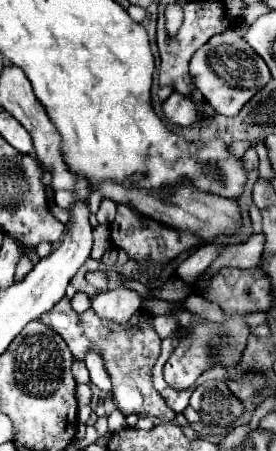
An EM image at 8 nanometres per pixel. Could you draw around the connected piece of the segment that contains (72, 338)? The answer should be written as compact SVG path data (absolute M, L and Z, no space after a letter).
M64 299L58 305L54 305L54 317L40 317L40 319L44 325L52 327L56 333L62 335L62 339L68 343L76 359L84 359L90 347L102 353L106 369L112 377L114 403L124 415L130 413L152 415L164 421L172 421L176 417L176 413L164 403L164 399L152 385L152 367L160 355L160 337L152 329L152 315L146 309L140 309L126 325L120 325L114 321L102 321L92 309L78 315L70 307L70 301Z

